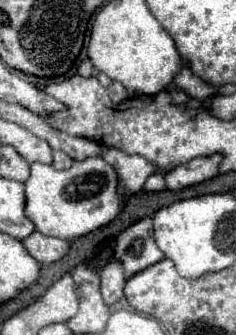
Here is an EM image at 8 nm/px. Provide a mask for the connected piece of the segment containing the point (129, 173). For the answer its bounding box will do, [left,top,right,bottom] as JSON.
[101,147,155,197]

